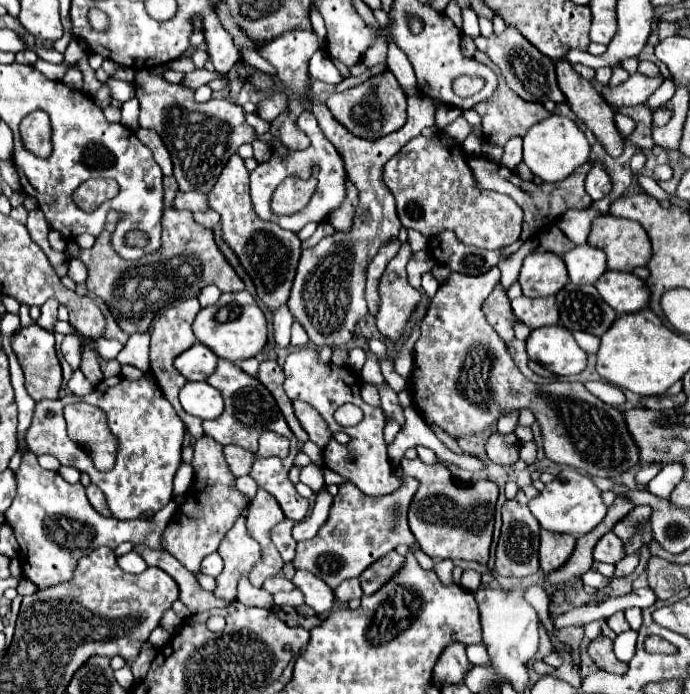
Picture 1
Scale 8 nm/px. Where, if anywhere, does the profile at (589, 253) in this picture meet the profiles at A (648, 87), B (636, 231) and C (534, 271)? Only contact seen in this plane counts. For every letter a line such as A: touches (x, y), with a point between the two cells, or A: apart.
A: apart
B: touches (600, 250)
C: touches (566, 268)

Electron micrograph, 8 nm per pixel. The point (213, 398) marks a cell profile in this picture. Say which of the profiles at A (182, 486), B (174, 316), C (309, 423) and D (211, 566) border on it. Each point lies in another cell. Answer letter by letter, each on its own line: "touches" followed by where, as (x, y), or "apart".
A: apart
B: touches (182, 405)
C: apart
D: apart

